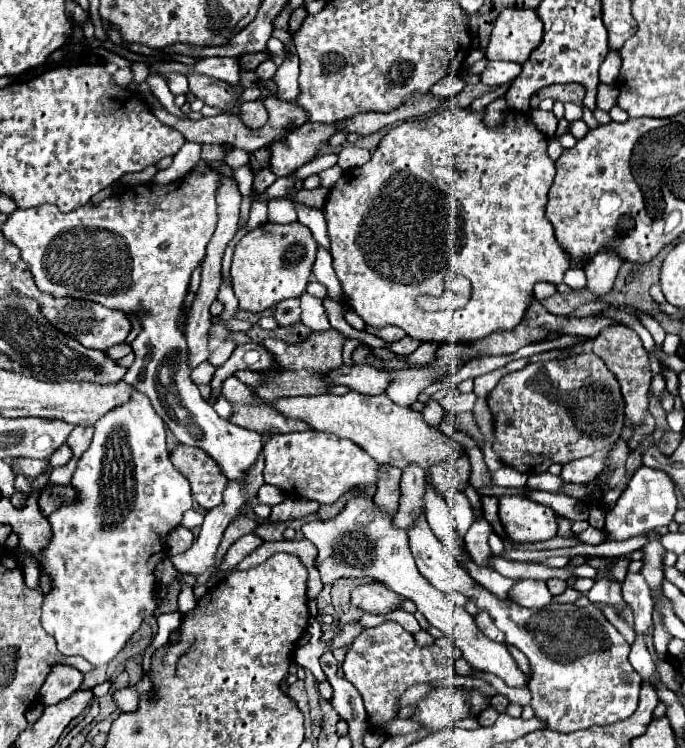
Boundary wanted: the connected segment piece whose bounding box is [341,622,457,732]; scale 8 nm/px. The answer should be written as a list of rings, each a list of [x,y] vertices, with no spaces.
[[[393,622],[367,628],[361,636],[357,636],[341,668],[345,672],[345,678],[361,692],[369,726],[375,732],[385,732],[387,722],[397,718],[397,712],[401,708],[399,700],[409,686],[447,680],[457,674],[455,662],[445,652],[435,652],[435,646],[419,646],[413,634]]]

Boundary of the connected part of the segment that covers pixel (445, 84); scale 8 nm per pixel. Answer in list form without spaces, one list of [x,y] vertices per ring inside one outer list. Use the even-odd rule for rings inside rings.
[[[445,76],[443,80],[439,80],[439,82],[431,88],[431,94],[441,96],[441,98],[451,98],[451,94],[461,92],[463,86],[465,86],[463,78],[459,78],[459,76]]]

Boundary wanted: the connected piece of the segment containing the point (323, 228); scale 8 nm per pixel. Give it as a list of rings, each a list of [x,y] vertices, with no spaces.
[[[295,204],[297,214],[299,214],[299,222],[303,226],[307,226],[313,234],[313,238],[317,240],[317,244],[321,244],[323,248],[329,248],[329,236],[327,236],[327,222],[321,210],[313,210],[307,208],[303,204]]]

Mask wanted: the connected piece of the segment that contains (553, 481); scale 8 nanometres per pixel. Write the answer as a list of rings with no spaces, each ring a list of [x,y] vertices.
[[[545,472],[545,474],[533,474],[533,476],[529,476],[529,480],[527,480],[527,488],[531,488],[531,490],[561,492],[563,484],[565,484],[565,482],[561,480],[561,476],[553,476],[553,474],[549,474],[549,472]]]

